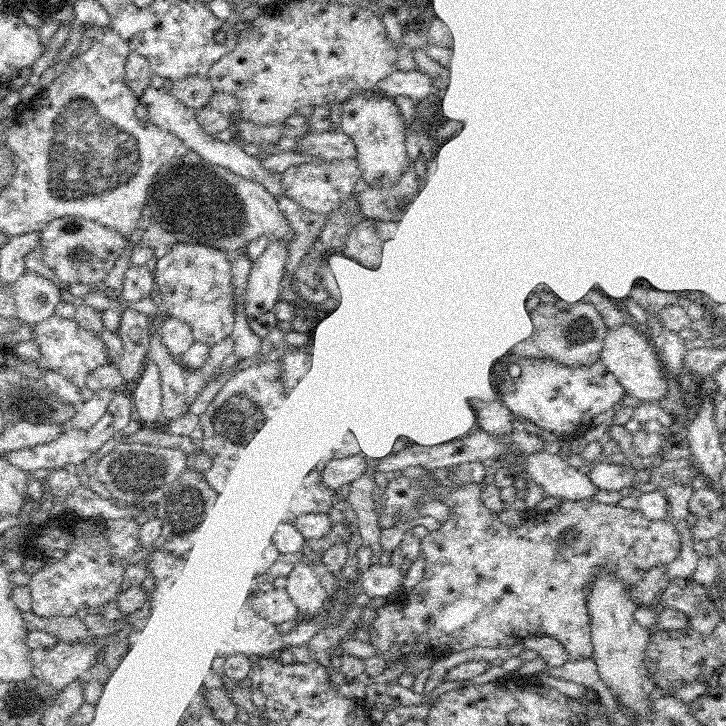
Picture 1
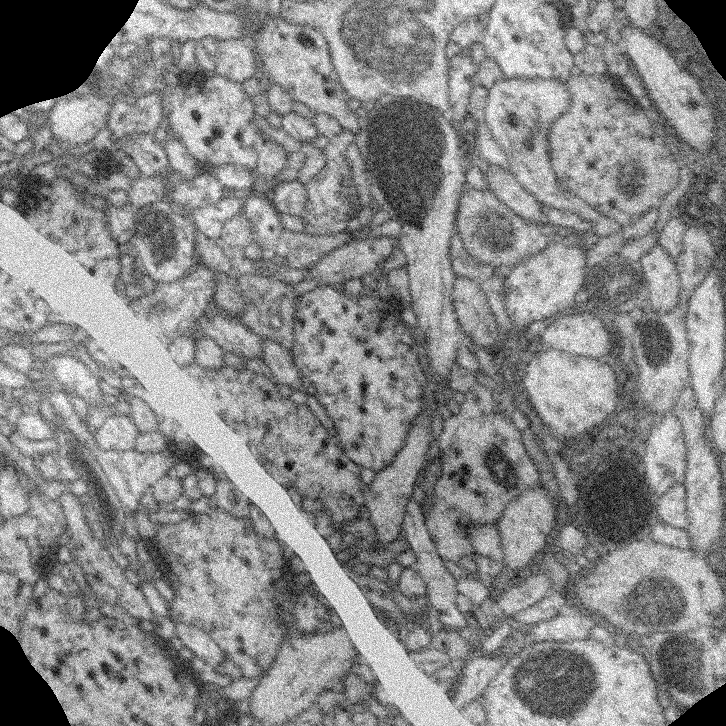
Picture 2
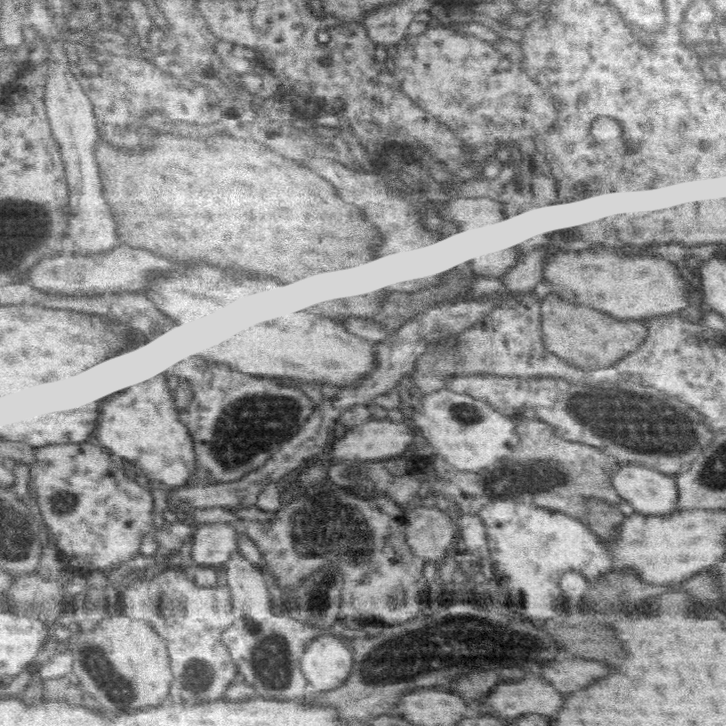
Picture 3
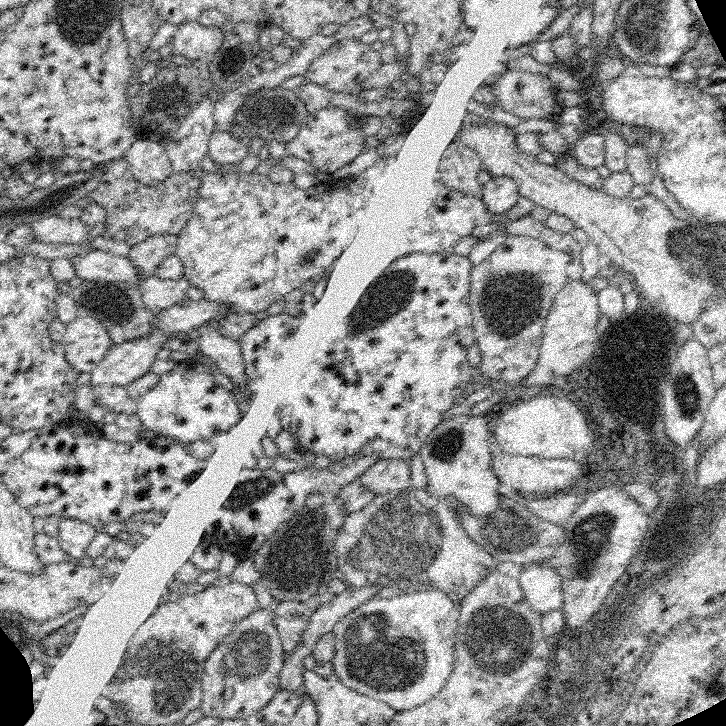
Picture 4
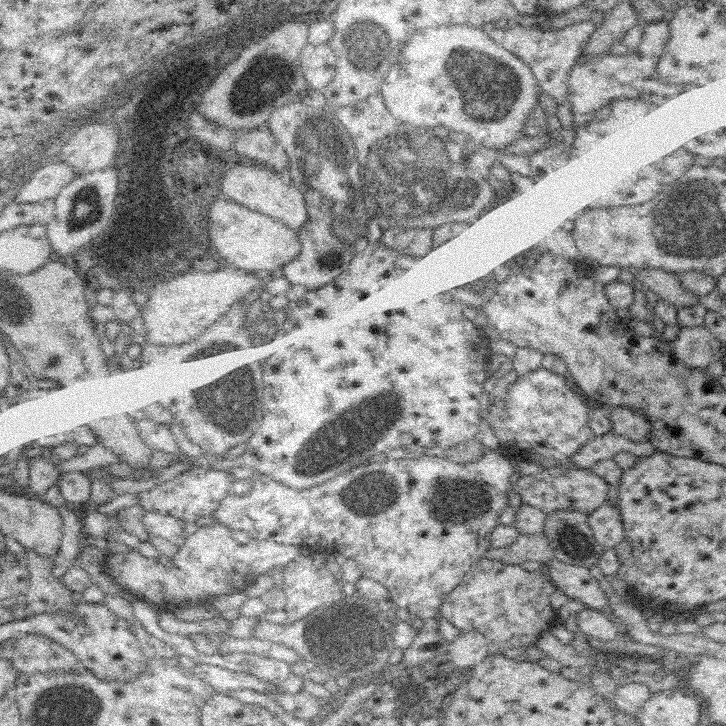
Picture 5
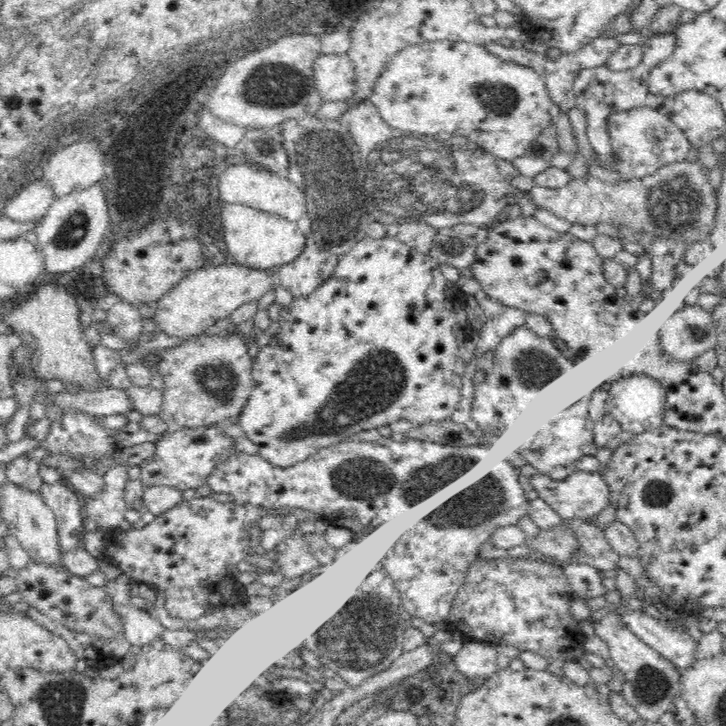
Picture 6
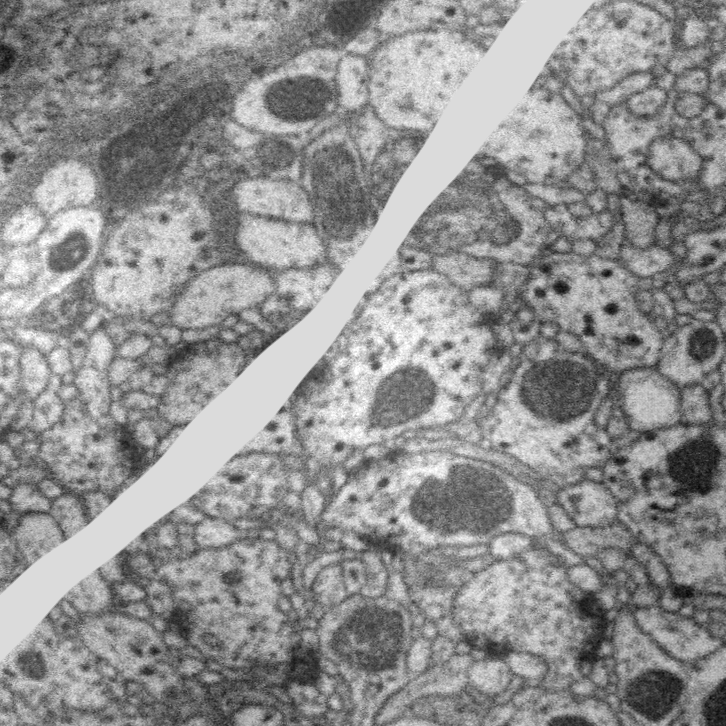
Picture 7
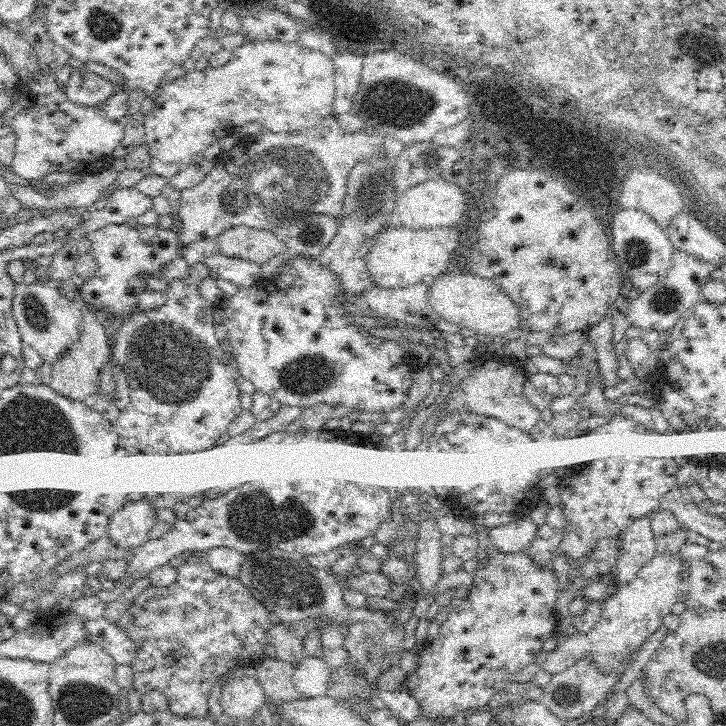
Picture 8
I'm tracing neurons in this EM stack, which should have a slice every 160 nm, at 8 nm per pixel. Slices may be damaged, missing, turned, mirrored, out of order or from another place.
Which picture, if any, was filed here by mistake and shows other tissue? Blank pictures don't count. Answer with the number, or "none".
3

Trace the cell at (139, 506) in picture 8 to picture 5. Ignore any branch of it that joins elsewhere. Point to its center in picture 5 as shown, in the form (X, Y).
(581, 491)

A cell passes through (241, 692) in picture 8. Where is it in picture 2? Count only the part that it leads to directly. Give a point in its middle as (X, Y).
(117, 432)

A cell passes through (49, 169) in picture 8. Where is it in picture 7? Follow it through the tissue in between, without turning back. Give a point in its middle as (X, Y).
(720, 141)

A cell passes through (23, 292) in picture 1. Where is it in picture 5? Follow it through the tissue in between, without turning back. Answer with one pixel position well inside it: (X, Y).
(697, 347)

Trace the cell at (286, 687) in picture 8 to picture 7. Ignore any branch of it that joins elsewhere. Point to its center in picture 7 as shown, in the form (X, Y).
(450, 679)

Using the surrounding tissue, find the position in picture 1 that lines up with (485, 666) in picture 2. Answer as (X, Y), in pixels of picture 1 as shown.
(702, 469)

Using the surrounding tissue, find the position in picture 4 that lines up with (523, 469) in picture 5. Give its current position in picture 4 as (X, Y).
(176, 344)

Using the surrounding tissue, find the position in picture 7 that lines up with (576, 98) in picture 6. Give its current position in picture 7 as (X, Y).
(600, 121)

